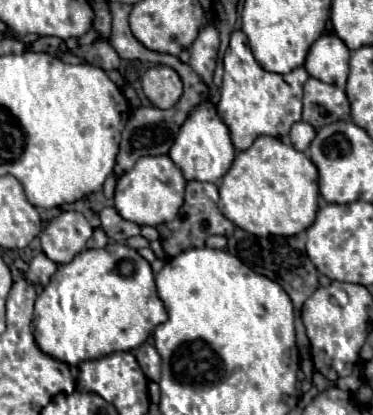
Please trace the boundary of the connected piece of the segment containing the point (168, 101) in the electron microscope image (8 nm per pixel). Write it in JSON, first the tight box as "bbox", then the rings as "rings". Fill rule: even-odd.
{"bbox":[142,65,182,109],"rings":[[[154,65],[142,75],[142,89],[158,109],[170,109],[182,97],[182,81],[172,67]]]}

